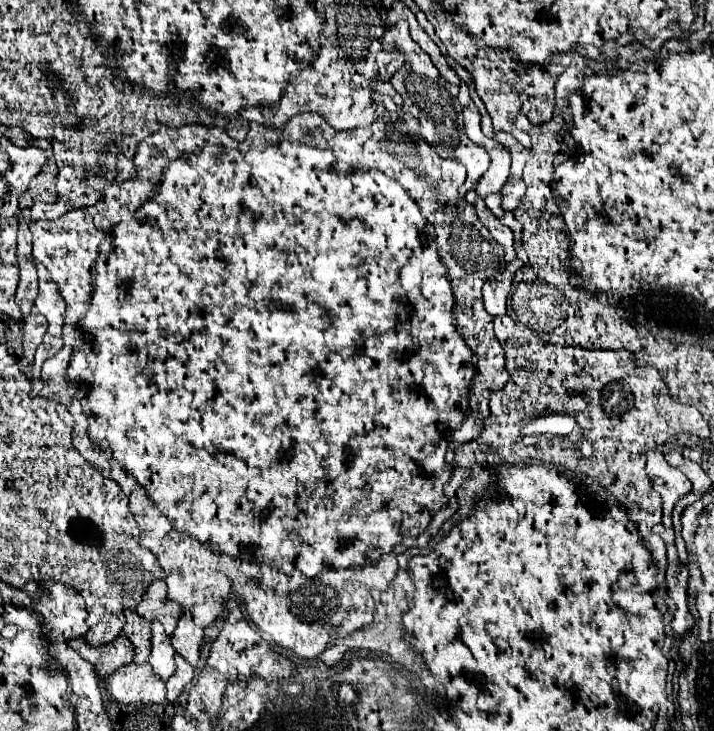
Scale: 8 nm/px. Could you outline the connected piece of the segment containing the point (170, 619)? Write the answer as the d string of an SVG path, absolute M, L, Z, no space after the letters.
M154 581L142 601L138 603L136 607L136 613L142 617L142 619L148 619L148 621L160 621L162 625L174 625L178 623L180 615L182 615L182 607L168 599L166 595L166 583L164 581Z

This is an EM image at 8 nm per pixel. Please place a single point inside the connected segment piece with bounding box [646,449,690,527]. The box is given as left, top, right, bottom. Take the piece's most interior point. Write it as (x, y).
(670, 482)

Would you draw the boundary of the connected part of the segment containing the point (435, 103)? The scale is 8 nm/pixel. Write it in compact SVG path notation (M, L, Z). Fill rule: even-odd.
M398 21L392 27L384 25L382 41L386 41L388 45L394 45L394 49L378 53L380 73L374 79L370 79L372 89L390 95L396 101L396 105L400 105L404 111L408 111L416 119L420 119L420 125L422 125L420 135L432 145L432 149L440 157L460 161L468 169L468 179L462 185L462 191L466 193L468 189L474 189L474 183L478 183L478 179L486 173L486 169L490 165L490 155L486 153L484 147L472 143L468 139L466 131L464 131L462 107L458 103L458 87L450 85L448 81L444 81L440 71L432 63L432 59L412 41L412 37L408 33L408 23L406 21ZM398 55L404 55L404 65L394 75L388 75L386 73L386 65L390 61L394 61Z

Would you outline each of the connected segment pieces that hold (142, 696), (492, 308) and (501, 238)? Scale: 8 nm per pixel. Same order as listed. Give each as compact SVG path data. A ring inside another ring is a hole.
M148 663L124 665L114 675L106 679L106 691L110 699L120 705L136 705L136 703L168 703L166 685L158 679Z
M504 271L484 283L484 307L490 315L506 315L506 297L510 293L512 273Z
M466 193L466 201L472 203L478 211L478 217L482 219L482 223L486 225L486 229L490 231L490 235L504 247L504 259L510 263L516 259L516 251L514 251L514 233L502 225L498 219L494 219L494 215L490 215L490 211L486 211L486 205L484 205L484 199L478 199L478 195L474 193Z

